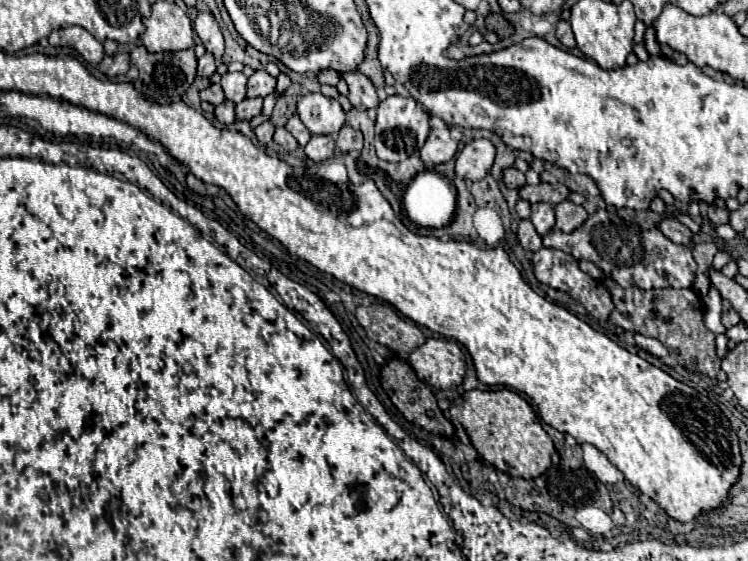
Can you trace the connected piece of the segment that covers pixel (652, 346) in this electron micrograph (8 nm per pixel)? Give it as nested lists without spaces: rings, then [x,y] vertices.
[[[635,334],[635,344],[647,352],[651,352],[653,356],[659,356],[659,358],[665,358],[669,352],[667,348],[657,340],[657,338],[649,338],[649,336],[643,336],[643,334]]]

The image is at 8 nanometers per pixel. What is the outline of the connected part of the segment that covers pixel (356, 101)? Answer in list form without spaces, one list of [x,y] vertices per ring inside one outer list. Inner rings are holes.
[[[351,72],[345,74],[345,82],[349,86],[349,100],[353,104],[353,108],[357,110],[369,110],[369,108],[377,108],[379,106],[379,98],[375,92],[373,82],[361,74],[361,72]]]

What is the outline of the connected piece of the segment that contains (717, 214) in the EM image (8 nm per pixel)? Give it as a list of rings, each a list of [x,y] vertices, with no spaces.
[[[709,206],[709,208],[707,208],[707,218],[709,218],[709,220],[715,224],[715,226],[727,224],[729,210],[723,210],[723,208],[717,208],[717,206]]]

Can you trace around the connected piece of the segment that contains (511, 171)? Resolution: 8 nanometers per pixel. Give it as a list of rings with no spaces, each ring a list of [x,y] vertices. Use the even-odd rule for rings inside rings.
[[[507,168],[503,172],[503,182],[505,182],[507,188],[517,188],[519,190],[519,188],[525,186],[525,174],[515,170],[515,168]]]

